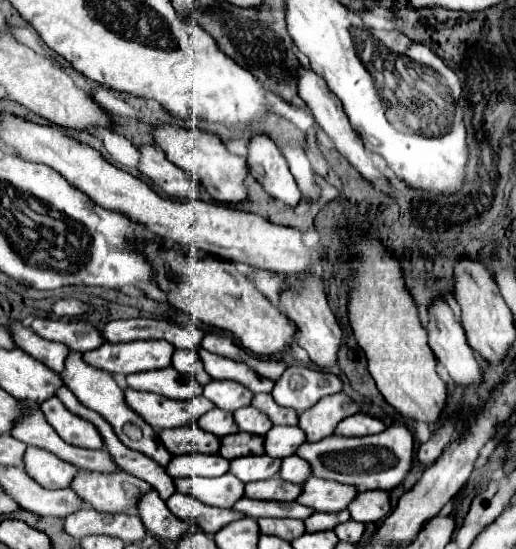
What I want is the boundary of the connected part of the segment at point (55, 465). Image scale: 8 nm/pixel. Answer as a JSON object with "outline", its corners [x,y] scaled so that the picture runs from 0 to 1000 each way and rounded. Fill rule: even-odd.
{"outline":[[[78,814],[50,818],[47,854],[70,880],[78,880],[89,891],[136,887],[136,876],[151,862],[151,854],[140,843],[124,843],[120,836]]]}

